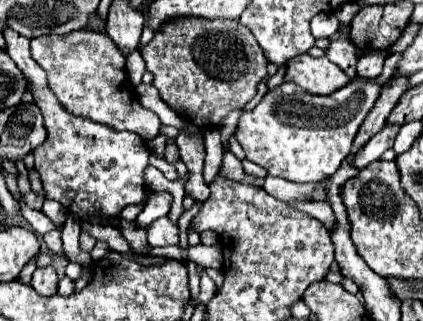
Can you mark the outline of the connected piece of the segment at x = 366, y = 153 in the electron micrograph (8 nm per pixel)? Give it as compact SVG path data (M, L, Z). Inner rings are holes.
M384 126L378 134L374 134L366 142L366 146L362 146L362 150L358 150L358 154L354 154L354 168L358 168L358 170L366 168L370 162L378 160L388 148L392 148L398 130L400 130L398 126Z

